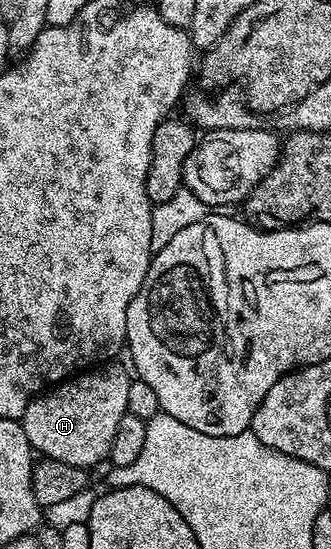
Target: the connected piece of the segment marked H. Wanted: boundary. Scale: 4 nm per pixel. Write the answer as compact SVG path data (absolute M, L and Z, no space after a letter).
M106 362L82 370L34 396L20 418L34 453L86 470L108 457L111 442L115 442L119 418L127 412L127 390L131 379L130 369L117 363Z

